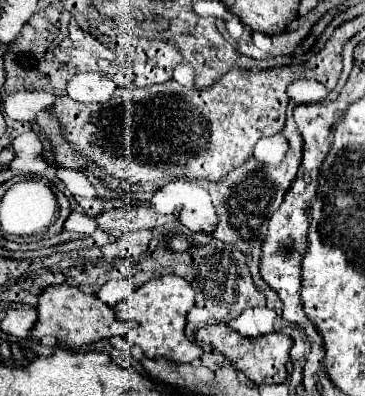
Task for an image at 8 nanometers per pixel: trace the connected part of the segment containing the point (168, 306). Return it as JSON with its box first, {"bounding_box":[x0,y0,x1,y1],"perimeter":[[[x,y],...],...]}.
{"bounding_box":[114,275,202,363],"perimeter":[[[164,275],[134,289],[128,299],[124,299],[114,307],[114,311],[120,319],[132,319],[138,323],[128,331],[125,339],[130,344],[138,345],[146,357],[150,359],[164,357],[174,363],[192,363],[194,359],[202,357],[202,347],[190,343],[184,335],[186,315],[192,307],[194,307],[194,291],[192,287],[188,287],[186,279],[180,279],[176,275]]]}

